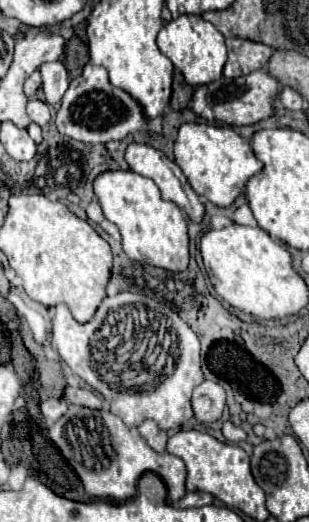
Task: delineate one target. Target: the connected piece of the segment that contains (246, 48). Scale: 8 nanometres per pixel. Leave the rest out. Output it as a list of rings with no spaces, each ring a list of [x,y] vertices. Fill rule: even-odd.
[[[229,37],[229,59],[225,65],[225,77],[241,77],[267,65],[271,57],[271,47],[251,39]]]

